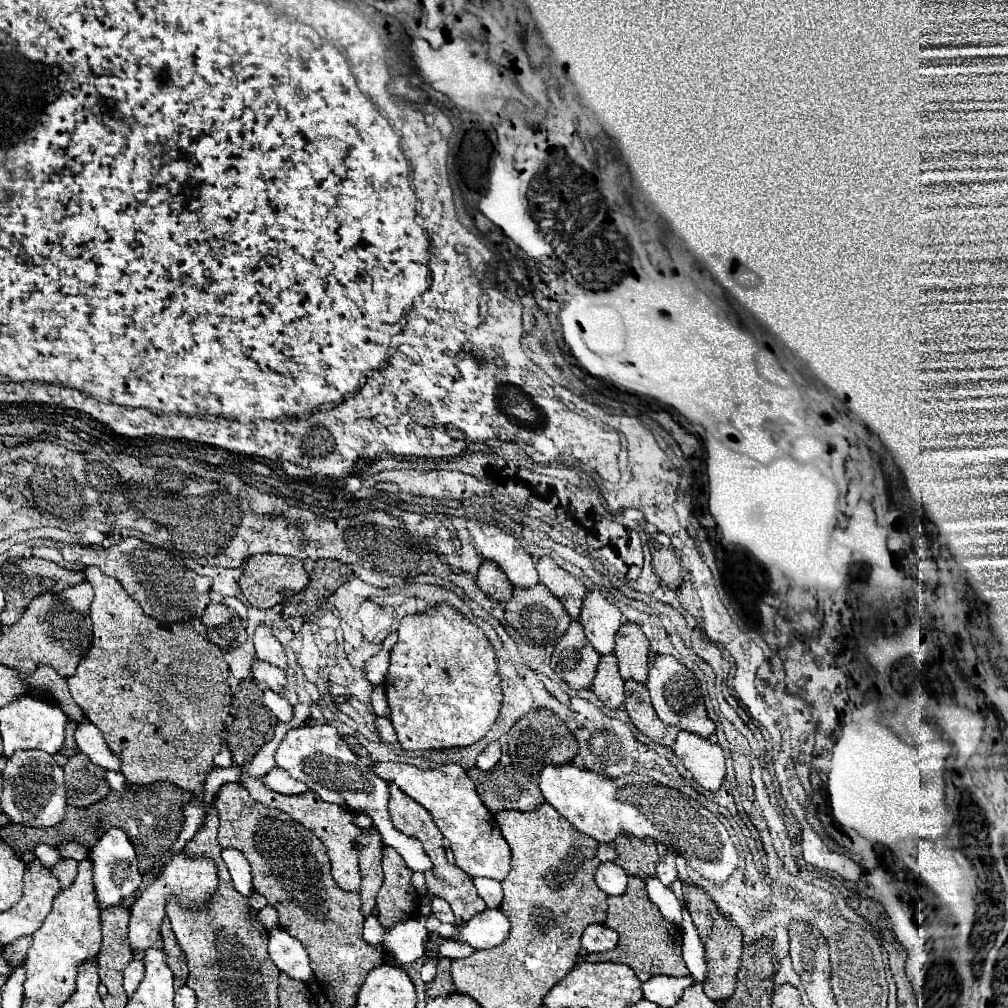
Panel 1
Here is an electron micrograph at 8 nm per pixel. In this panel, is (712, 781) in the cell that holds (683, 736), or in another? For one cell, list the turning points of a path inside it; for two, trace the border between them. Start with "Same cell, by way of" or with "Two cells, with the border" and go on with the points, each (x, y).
Same cell, by way of (699, 760)

